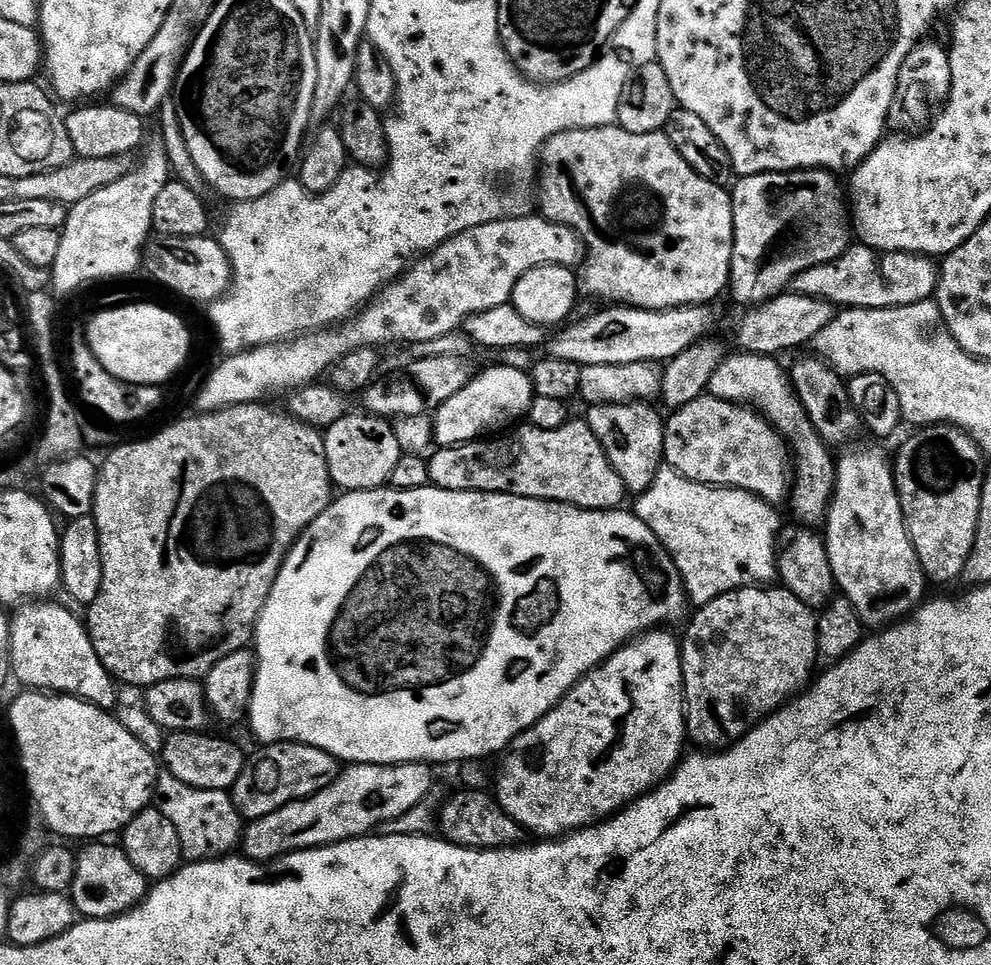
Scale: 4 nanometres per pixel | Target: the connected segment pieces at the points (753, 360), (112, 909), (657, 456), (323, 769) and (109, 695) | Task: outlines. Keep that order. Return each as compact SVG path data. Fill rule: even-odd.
M755 354L739 355L732 356L729 360L727 358L720 360L713 370L707 391L717 400L739 402L741 405L751 406L757 413L767 417L781 433L790 431L792 423L796 420L796 412L798 416L796 390L792 387L785 369L784 372L780 369L779 359Z
M92 842L87 845L84 853L77 855L76 875L70 885L70 899L76 905L77 913L89 920L110 920L114 916L122 916L125 912L131 912L143 901L150 891L150 881L136 869L134 862L124 852L123 847L111 848L108 842Z
M644 402L614 406L609 409L609 412L611 422L618 424L618 430L622 436L601 435L600 444L604 447L609 464L619 474L625 489L632 494L642 493L652 485L657 472L662 467L664 459L663 417L660 418L652 406Z
M281 742L275 747L268 746L263 750L268 760L262 761L257 766L256 772L252 766L245 767L236 785L230 789L230 795L241 813L256 811L256 814L265 816L284 804L293 804L294 801L305 796L313 796L315 792L320 792L326 786L333 784L337 778L336 757L322 751L321 748L309 744ZM296 775L304 776L304 780L299 780Z
M32 602L29 608L20 608L11 617L10 623L10 672L25 685L28 690L39 690L44 694L59 694L62 696L79 696L88 704L96 704L105 710L117 707L116 688L117 681L102 666L98 654L88 637L88 630L83 619L80 620L68 608L60 604L44 604L48 602Z

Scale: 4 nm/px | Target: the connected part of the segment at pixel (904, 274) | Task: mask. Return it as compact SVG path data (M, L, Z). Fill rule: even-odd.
M852 246L847 252L844 252L837 260L830 261L828 264L814 266L801 273L798 277L799 295L813 296L815 300L827 300L833 306L839 306L841 309L852 308L896 308L906 307L914 303L920 303L923 300L931 300L936 295L936 285L940 282L940 269L935 259L913 254L911 252L885 252L883 254L876 251L874 248L865 248L863 246Z

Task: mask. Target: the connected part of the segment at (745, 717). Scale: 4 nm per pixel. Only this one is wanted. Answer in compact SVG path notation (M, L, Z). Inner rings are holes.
M783 586L740 588L714 598L709 604L699 605L697 612L700 613L693 618L684 640L682 636L680 657L684 671L682 699L686 709L686 732L691 739L693 736L698 743L705 744L708 747L705 749L724 750L741 740L765 716L783 708L809 683L812 663L818 660L818 620L794 593Z

